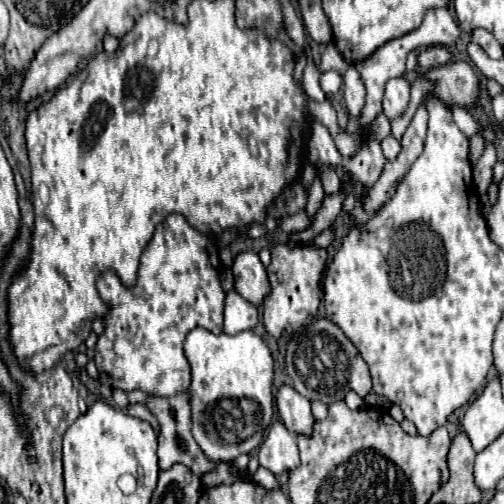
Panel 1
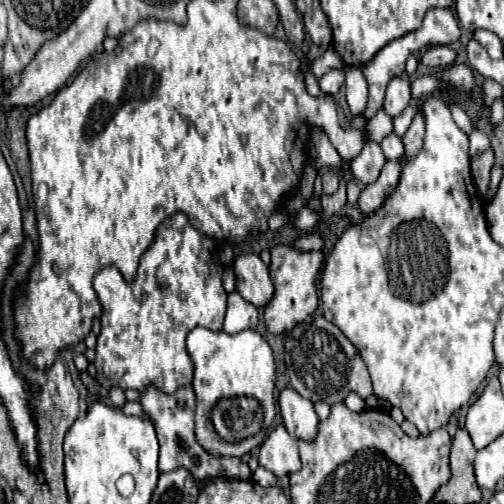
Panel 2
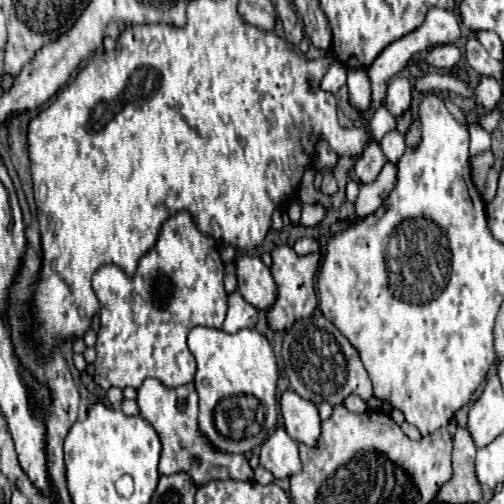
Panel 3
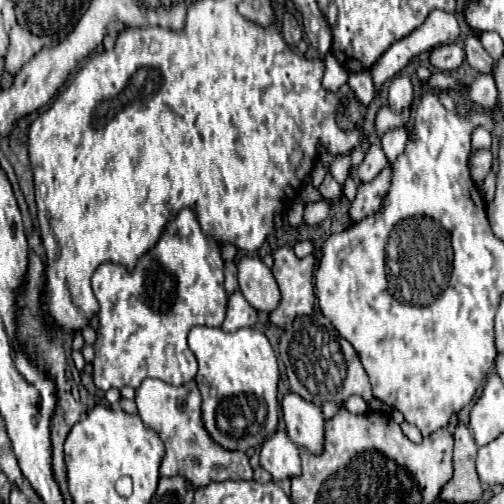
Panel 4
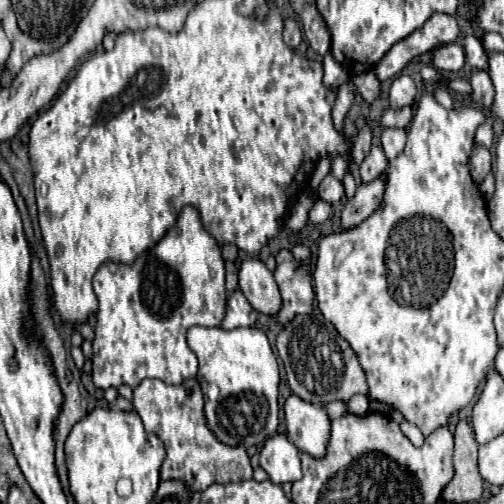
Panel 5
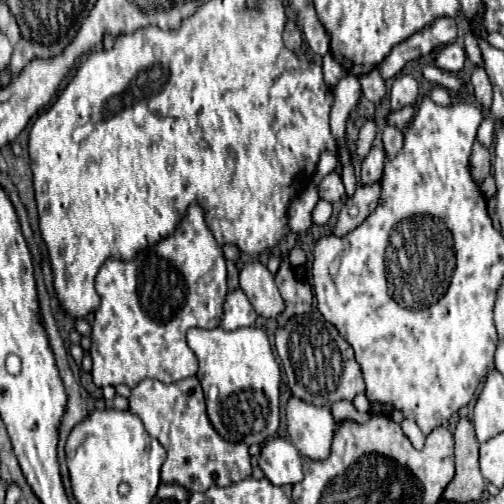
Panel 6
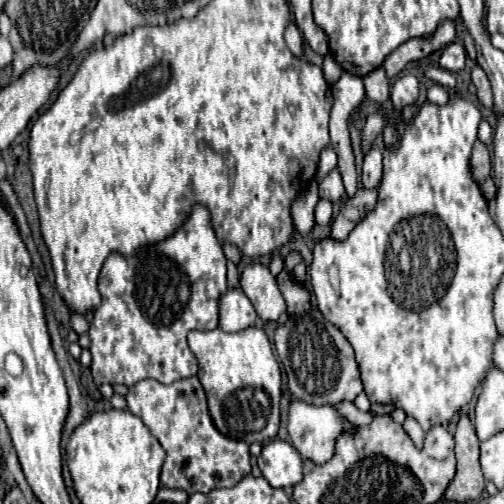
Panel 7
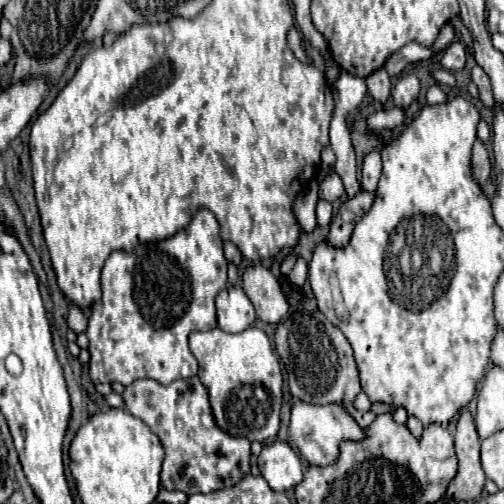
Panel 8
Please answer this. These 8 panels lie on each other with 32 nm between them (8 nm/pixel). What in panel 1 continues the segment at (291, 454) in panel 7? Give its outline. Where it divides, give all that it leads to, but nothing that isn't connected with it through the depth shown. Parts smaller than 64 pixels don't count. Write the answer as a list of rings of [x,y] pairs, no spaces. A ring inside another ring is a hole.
[[[272,422],[268,436],[260,446],[258,458],[260,458],[260,466],[268,468],[274,476],[298,468],[300,458],[298,458],[296,434],[288,432],[282,422]]]

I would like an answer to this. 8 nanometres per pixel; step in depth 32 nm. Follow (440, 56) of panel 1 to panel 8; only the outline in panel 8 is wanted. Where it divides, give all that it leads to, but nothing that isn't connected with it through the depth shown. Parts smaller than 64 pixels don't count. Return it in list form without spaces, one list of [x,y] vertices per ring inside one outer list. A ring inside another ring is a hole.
[[[460,40],[452,42],[452,44],[444,50],[444,56],[442,56],[440,64],[442,64],[444,68],[452,70],[452,72],[464,68],[464,64],[466,64],[466,46],[464,46]]]

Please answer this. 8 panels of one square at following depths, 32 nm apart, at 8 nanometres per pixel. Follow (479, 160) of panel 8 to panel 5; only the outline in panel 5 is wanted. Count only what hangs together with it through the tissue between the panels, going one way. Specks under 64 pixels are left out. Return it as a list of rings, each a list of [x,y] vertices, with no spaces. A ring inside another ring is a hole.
[[[474,146],[472,156],[470,156],[470,174],[472,174],[476,184],[482,184],[482,180],[490,172],[490,166],[492,166],[490,152],[486,148],[482,148],[482,146]]]

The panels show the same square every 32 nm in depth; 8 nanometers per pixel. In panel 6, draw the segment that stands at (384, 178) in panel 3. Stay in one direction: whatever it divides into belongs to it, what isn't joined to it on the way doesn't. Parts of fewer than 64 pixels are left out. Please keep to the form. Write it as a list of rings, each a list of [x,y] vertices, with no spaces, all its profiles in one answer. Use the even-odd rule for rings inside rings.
[[[380,182],[370,186],[364,186],[364,184],[358,186],[356,194],[348,198],[340,210],[334,234],[344,236],[350,230],[354,230],[358,224],[362,224],[370,216],[370,212],[376,208],[378,200],[380,200]]]

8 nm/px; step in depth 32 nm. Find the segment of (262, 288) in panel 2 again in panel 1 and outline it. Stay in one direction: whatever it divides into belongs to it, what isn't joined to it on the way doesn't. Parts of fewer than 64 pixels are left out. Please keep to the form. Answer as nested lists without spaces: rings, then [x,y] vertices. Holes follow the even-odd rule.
[[[252,250],[240,252],[234,258],[232,272],[234,272],[234,290],[254,306],[260,306],[262,300],[270,294],[270,282],[258,254]]]

